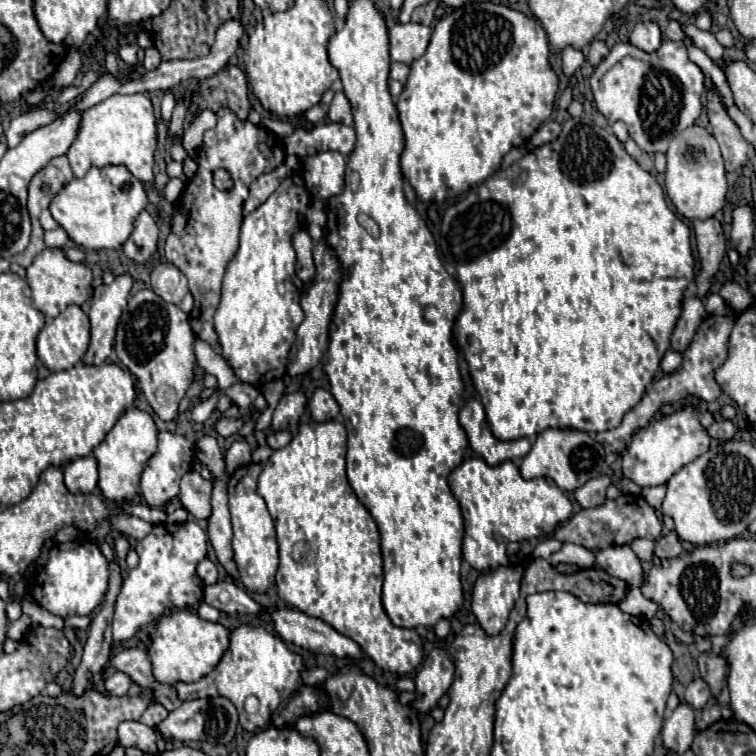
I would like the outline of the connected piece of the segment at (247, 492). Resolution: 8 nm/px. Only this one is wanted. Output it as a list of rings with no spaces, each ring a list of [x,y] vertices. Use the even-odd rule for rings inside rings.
[[[246,464],[238,468],[228,480],[228,508],[232,514],[232,552],[238,568],[238,580],[252,592],[266,592],[274,584],[278,570],[278,542],[276,528],[266,510],[264,498],[258,494],[258,476],[264,464]]]

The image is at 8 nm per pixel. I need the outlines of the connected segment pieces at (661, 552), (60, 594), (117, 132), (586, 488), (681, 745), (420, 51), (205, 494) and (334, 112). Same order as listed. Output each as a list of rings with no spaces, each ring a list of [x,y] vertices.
[[[674,530],[668,536],[662,536],[660,540],[656,540],[654,556],[658,556],[658,558],[676,558],[680,552],[682,552],[682,546],[680,546],[680,540],[678,540]]]
[[[64,542],[50,550],[48,564],[36,572],[32,596],[56,616],[90,616],[108,588],[108,560],[92,542]]]
[[[112,94],[104,102],[82,112],[76,140],[66,156],[76,178],[82,178],[92,166],[126,166],[132,176],[142,182],[154,184],[152,174],[156,152],[156,116],[152,102],[146,94]]]
[[[600,476],[594,480],[588,480],[584,486],[574,490],[574,498],[582,508],[596,508],[602,506],[606,500],[606,488],[612,484],[610,478]]]
[[[682,702],[672,716],[664,722],[662,728],[662,738],[666,748],[676,750],[678,754],[682,754],[684,750],[690,748],[692,740],[694,740],[694,732],[696,732],[696,722],[694,722],[694,710]]]
[[[394,24],[390,28],[390,58],[394,62],[412,64],[416,58],[424,56],[430,36],[432,30],[424,24]]]
[[[194,470],[186,472],[180,482],[180,502],[194,518],[208,518],[210,516],[210,492],[212,480],[202,480],[202,476]]]
[[[342,92],[334,94],[334,100],[328,110],[328,118],[330,118],[330,122],[340,122],[340,124],[352,126],[352,110],[350,110],[348,98]]]

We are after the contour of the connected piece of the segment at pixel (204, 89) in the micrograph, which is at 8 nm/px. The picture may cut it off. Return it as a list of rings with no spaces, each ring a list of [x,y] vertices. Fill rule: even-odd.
[[[226,66],[218,74],[200,80],[196,96],[190,102],[202,110],[220,110],[228,106],[240,120],[248,120],[252,104],[248,94],[248,80],[240,66]]]

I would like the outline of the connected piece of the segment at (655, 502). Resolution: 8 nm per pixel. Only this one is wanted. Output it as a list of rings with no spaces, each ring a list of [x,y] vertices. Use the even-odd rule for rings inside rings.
[[[662,484],[662,486],[654,486],[654,488],[644,488],[642,496],[652,508],[656,508],[660,512],[662,510],[662,500],[666,496],[666,486]]]

